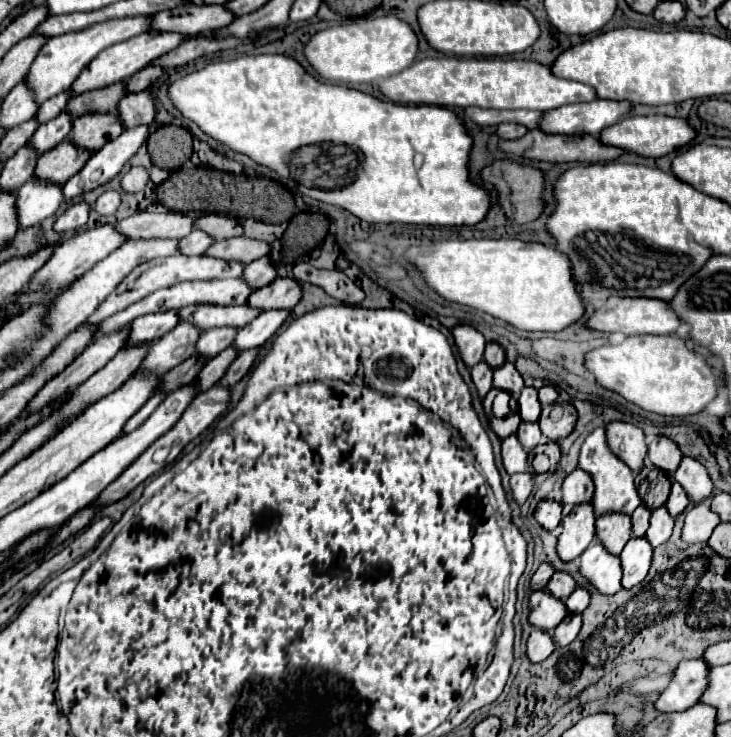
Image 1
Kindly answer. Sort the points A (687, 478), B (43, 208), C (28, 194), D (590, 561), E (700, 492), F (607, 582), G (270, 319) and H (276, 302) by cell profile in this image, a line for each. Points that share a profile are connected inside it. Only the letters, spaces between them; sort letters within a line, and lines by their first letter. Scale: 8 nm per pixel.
A E
B C
D F
G
H

